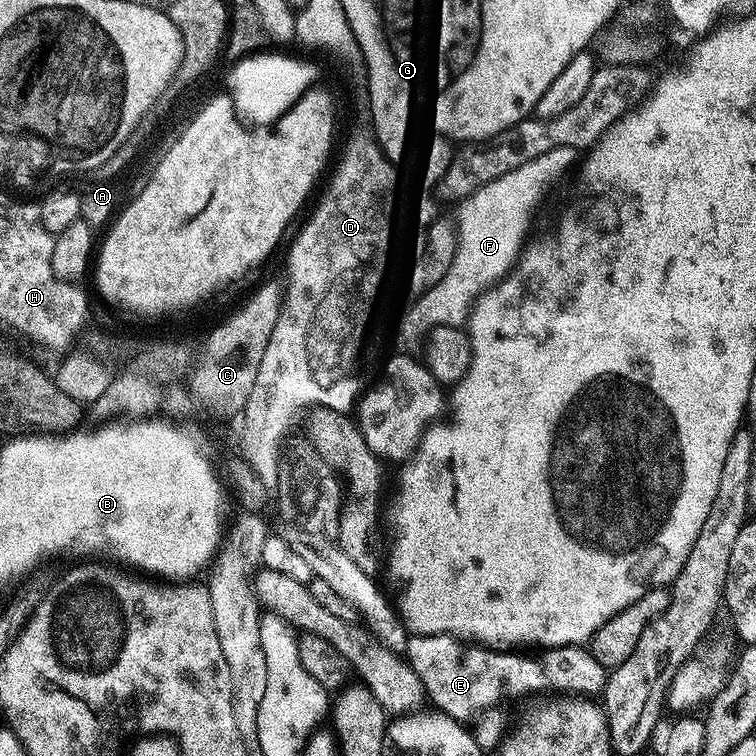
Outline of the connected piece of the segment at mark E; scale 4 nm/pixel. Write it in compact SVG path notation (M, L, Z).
M430 633L428 635L417 635L412 634L407 637L406 645L406 659L408 664L418 674L420 681L424 686L424 690L429 701L432 700L437 704L435 706L441 713L445 716L454 720L459 720L461 722L472 722L482 715L486 710L495 708L497 706L503 705L505 702L503 700L516 700L519 696L532 696L535 692L564 692L560 694L571 694L576 698L592 698L592 696L597 692L597 694L603 693L605 681L606 681L606 669L595 660L591 654L591 651L584 646L569 646L566 648L544 648L540 650L537 656L520 656L519 651L516 650L497 650L495 648L486 648L482 644L475 642L469 642L467 640L461 640L458 636L443 636L442 634Z

